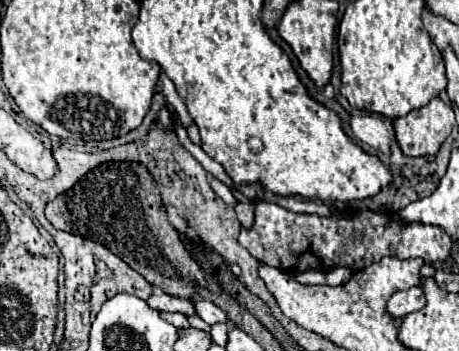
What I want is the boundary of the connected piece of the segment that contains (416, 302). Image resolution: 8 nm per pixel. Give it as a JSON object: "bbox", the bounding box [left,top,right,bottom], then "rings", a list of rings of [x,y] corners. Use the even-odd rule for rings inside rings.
{"bbox":[388,286,426,318],"rings":[[[416,286],[412,290],[404,290],[404,292],[394,292],[392,298],[388,300],[388,314],[394,318],[402,318],[410,312],[420,310],[426,304],[422,288]]]}

